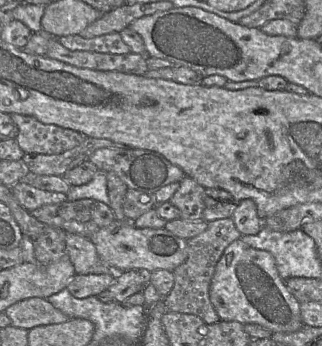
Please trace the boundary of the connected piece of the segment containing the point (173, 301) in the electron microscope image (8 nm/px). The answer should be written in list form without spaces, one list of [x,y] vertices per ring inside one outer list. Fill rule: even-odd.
[[[231,218],[218,219],[207,223],[208,226],[205,231],[187,240],[186,259],[172,271],[174,286],[168,295],[162,297],[162,302],[166,312],[191,314],[200,317],[208,324],[214,324],[220,321],[209,297],[215,267],[226,247],[233,241],[240,239],[242,235]]]

